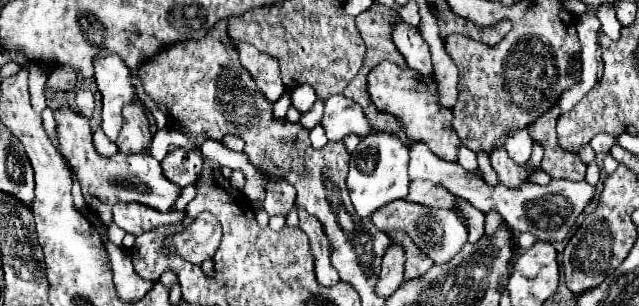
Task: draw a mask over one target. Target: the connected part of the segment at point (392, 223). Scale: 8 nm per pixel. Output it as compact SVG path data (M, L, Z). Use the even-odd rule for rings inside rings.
M394 200L386 206L382 206L382 210L376 210L374 216L370 218L378 230L382 232L390 232L390 230L402 230L406 234L412 236L414 244L424 250L434 264L446 264L450 262L450 258L454 258L454 254L458 254L458 250L466 244L468 240L468 230L466 226L458 220L454 210L442 210L442 208L426 208L422 204L416 202L406 202L406 200Z

